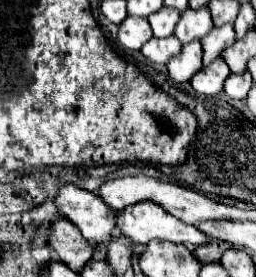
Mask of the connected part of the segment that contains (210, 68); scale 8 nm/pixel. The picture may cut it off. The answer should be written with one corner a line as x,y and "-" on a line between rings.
217,57
213,63
201,67
195,77
191,77
191,87
201,95
217,95
223,91
223,81
229,75
227,63
223,63
223,57

